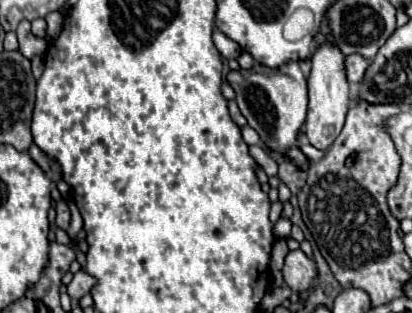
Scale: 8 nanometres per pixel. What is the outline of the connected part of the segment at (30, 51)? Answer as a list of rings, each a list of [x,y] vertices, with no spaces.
[[[23,20],[19,23],[16,29],[16,35],[18,43],[20,43],[20,53],[24,57],[34,57],[34,55],[42,55],[46,51],[46,41],[44,39],[38,39],[32,35],[30,31],[30,23],[27,20]]]

